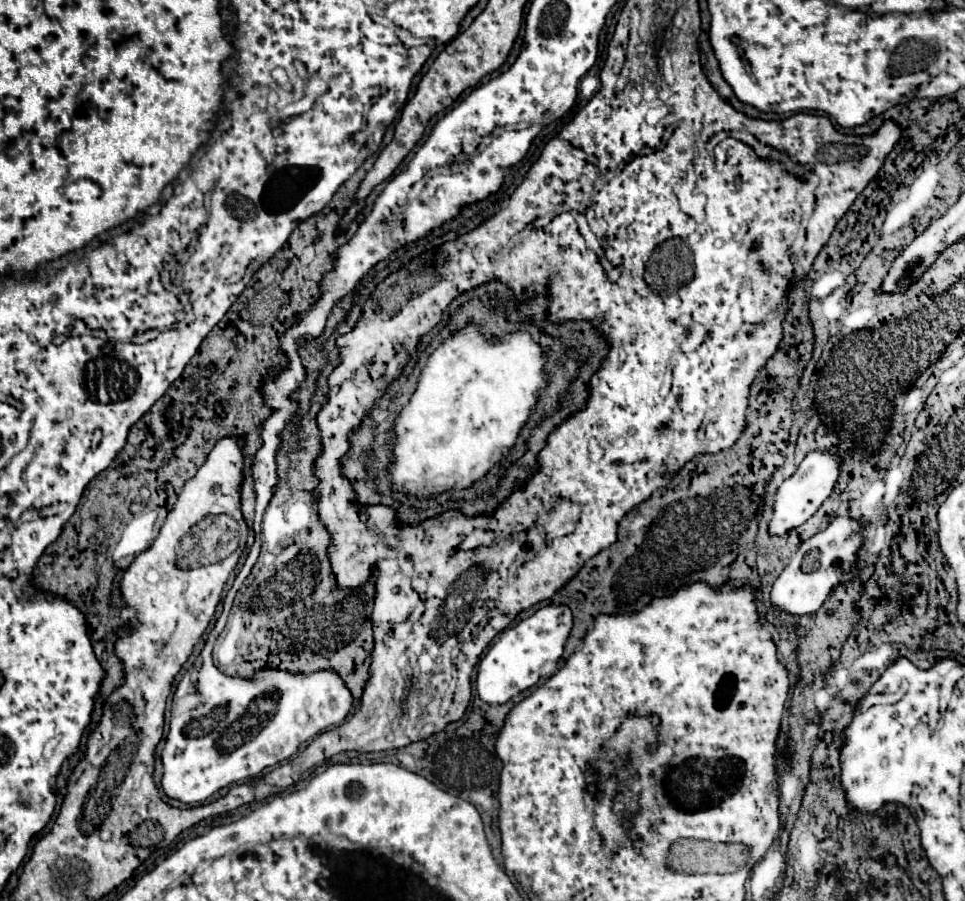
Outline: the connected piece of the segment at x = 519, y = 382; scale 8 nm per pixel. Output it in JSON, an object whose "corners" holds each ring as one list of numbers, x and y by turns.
{"corners":[[471,325,453,335,427,359,427,365,421,369,417,391,397,419,393,463,389,465,393,489,429,497,445,489,469,487,513,447,543,387,541,347,533,343,527,331,515,331,501,341,487,341,479,329]]}

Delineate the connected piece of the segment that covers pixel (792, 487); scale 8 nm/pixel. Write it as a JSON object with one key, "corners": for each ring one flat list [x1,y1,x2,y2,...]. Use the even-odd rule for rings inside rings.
{"corners":[[831,447,827,451,809,451,801,461,801,465,797,467,797,471,779,487,775,495,775,513,769,523,769,533,783,535,789,529,795,529,797,525,805,523,821,507,821,503,831,495,839,479,841,463,843,461,837,447]]}

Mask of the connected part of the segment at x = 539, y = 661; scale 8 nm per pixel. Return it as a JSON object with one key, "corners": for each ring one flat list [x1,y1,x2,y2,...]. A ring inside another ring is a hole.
{"corners":[[549,605,537,609,531,617,503,629,497,641,489,647,477,669,477,695,489,705,507,703,523,689,539,681,539,669,547,661,559,661,567,635,573,625,573,613,567,605]]}

